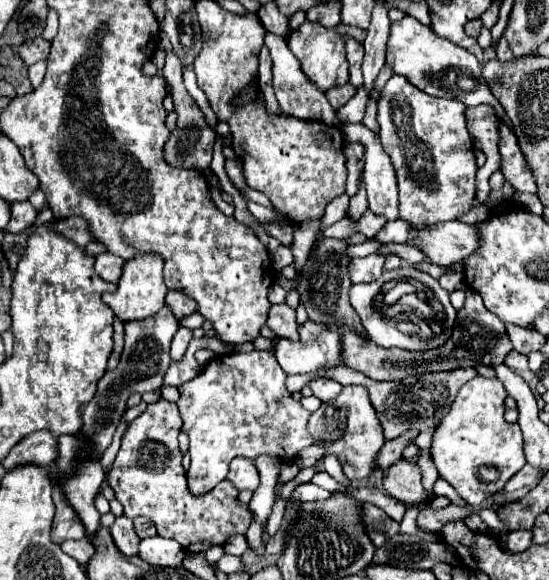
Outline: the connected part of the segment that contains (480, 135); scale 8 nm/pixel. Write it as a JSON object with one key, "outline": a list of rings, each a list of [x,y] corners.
{"outline":[[[482,104],[482,106],[466,110],[466,122],[468,122],[468,132],[474,140],[474,148],[478,148],[486,154],[486,164],[476,174],[476,190],[478,190],[476,200],[480,204],[486,204],[488,196],[490,196],[488,178],[492,172],[500,170],[498,116],[492,106]]]}

